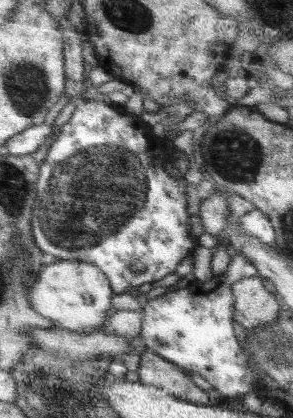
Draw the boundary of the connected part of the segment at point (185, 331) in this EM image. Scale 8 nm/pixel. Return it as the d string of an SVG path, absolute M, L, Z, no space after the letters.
M234 253L229 267L225 273L221 274L221 283L225 283L227 287L223 287L221 291L207 291L201 293L199 303L203 307L195 307L195 287L184 287L177 290L169 290L157 296L156 298L143 302L143 321L141 321L141 329L138 338L140 343L144 345L145 349L155 352L157 355L165 358L167 361L173 362L178 367L181 367L186 372L197 372L201 377L205 378L211 388L217 389L222 395L245 395L251 391L255 377L253 371L249 371L247 357L243 354L239 340L235 337L233 332L233 294L229 295L230 285L245 278L257 276L257 268L247 260L247 256L243 254Z

